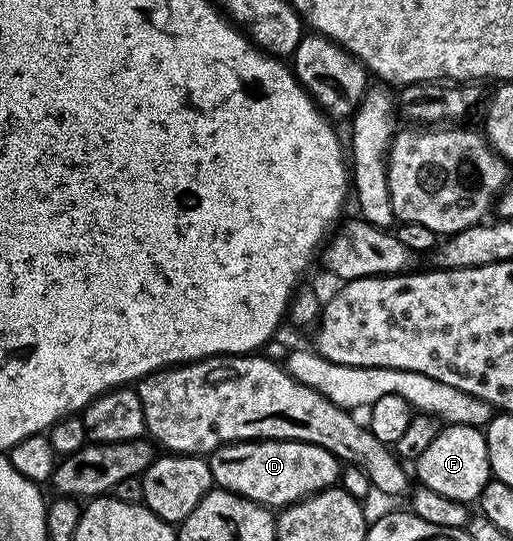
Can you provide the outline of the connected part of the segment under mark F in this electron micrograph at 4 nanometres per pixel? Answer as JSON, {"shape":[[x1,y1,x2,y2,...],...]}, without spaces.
{"shape":[[448,425,437,432,434,443,416,458,414,468,415,480,417,477,423,488,438,491,438,495,446,495,451,501,475,502,492,477,488,438,475,425]]}

